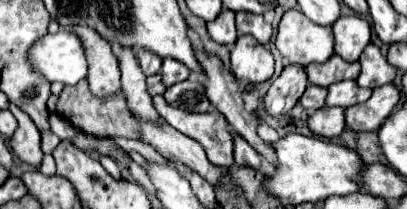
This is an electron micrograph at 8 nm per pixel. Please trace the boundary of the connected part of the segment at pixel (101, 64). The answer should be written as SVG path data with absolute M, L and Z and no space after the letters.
M87 24L73 26L71 30L85 44L85 56L89 62L87 82L89 82L91 92L97 98L105 98L105 96L111 96L117 90L121 90L119 62L111 52L111 44L105 38L97 36L97 32L93 32L93 28L89 28Z

